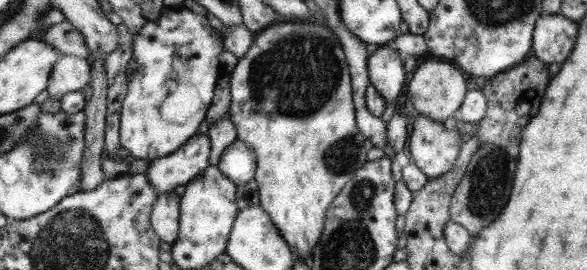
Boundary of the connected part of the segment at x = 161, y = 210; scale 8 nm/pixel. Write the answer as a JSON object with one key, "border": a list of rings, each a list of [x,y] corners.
{"border":[[[174,190],[158,195],[151,213],[151,225],[164,243],[173,244],[178,239],[181,213],[182,197]]]}

